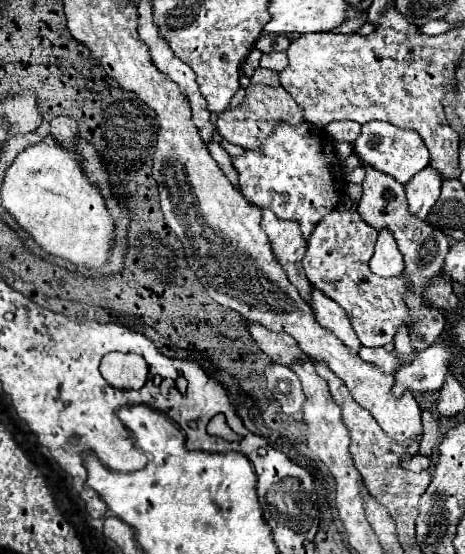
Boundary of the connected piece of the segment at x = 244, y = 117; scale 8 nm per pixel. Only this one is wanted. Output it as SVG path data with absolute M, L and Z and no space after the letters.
M259 68L257 86L253 86L253 76L251 76L251 84L247 86L245 100L237 108L219 114L217 130L227 142L241 146L245 150L253 150L253 148L261 146L261 140L269 138L279 124L301 126L305 122L301 116L301 108L295 104L293 96L285 94L285 88L281 88L281 82L277 80L277 76L279 76L279 72L275 72L275 70Z

